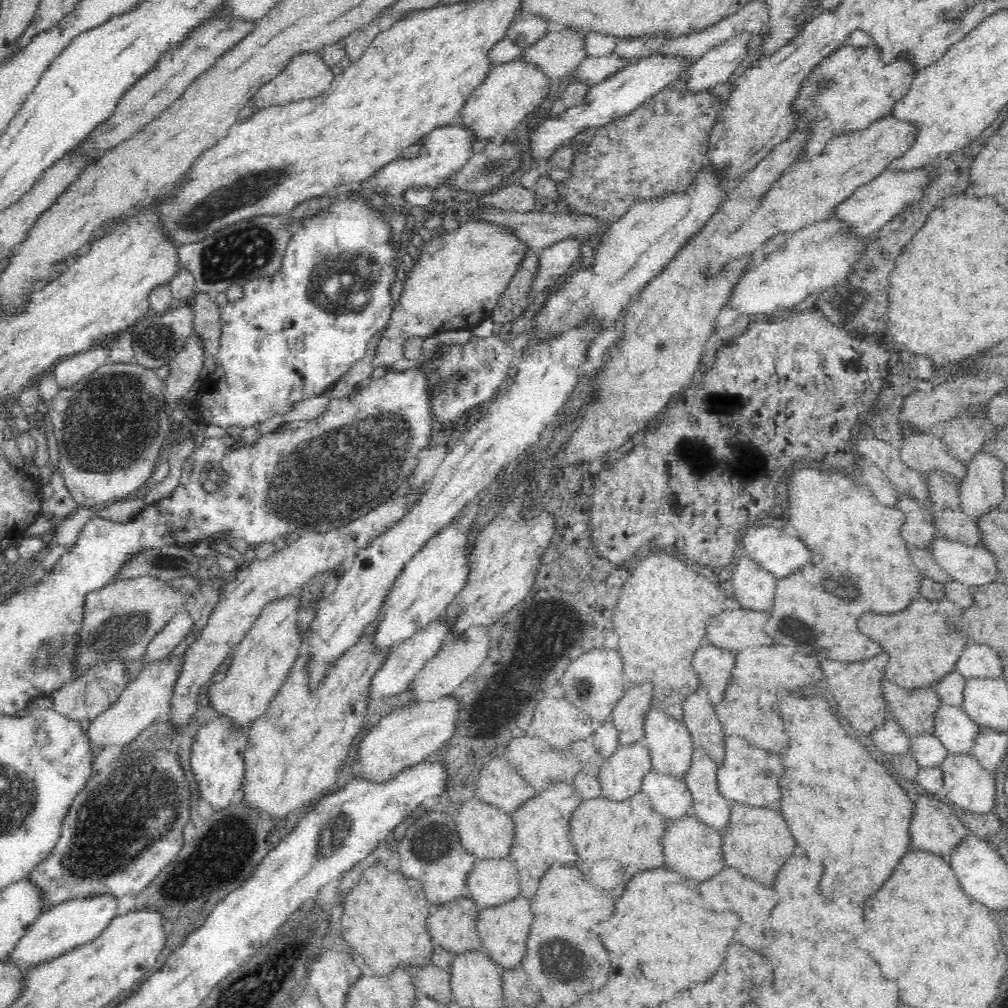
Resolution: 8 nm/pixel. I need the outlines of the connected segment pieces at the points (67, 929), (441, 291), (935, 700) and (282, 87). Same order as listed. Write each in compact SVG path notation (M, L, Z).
M96 895L90 898L66 900L46 907L36 920L25 928L24 934L16 941L15 947L4 960L8 960L8 965L12 967L27 969L62 956L81 944L88 944L108 926L110 919L116 916L117 906L116 898L113 896Z
M480 220L468 221L449 233L442 230L434 233L432 240L428 240L420 248L420 256L413 261L406 277L402 277L404 286L400 298L392 302L391 314L374 350L376 354L372 358L372 366L390 366L396 360L402 359L405 344L410 338L420 336L426 339L443 330L469 334L493 312L500 294L506 290L509 280L516 272L517 264L527 250L527 246L519 242L509 230L501 230Z
M886 678L880 684L890 716L908 736L932 734L934 713L943 701L934 686L907 689Z
M323 50L320 51L300 51L296 53L285 65L284 70L272 80L265 82L254 96L253 104L264 107L276 102L284 102L284 104L292 101L310 99L312 96L318 96L320 92L324 92L330 82L334 80L334 74L326 60L324 60Z

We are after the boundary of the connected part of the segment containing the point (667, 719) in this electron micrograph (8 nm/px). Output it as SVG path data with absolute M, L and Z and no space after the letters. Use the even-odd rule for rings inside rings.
M650 708L643 720L642 741L649 752L651 769L683 776L688 770L696 746L685 722L661 710Z

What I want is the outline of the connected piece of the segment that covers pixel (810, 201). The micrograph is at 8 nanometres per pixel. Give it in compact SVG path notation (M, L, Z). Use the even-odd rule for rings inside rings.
M891 116L880 118L862 132L834 136L822 154L792 164L790 172L780 176L772 188L760 196L760 206L752 216L748 216L748 224L740 228L740 236L732 236L732 240L728 240L728 260L732 260L732 256L748 256L756 244L764 244L764 240L768 240L768 236L776 236L776 232L796 232L796 228L804 228L806 224L826 218L838 202L886 170L893 158L906 152L912 145L914 133L915 126L908 122L898 122Z

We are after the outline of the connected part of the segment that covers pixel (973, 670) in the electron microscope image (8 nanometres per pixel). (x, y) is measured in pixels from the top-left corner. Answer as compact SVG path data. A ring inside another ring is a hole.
M966 639L966 648L962 650L955 670L965 679L1002 676L1001 661L995 650L975 639Z

